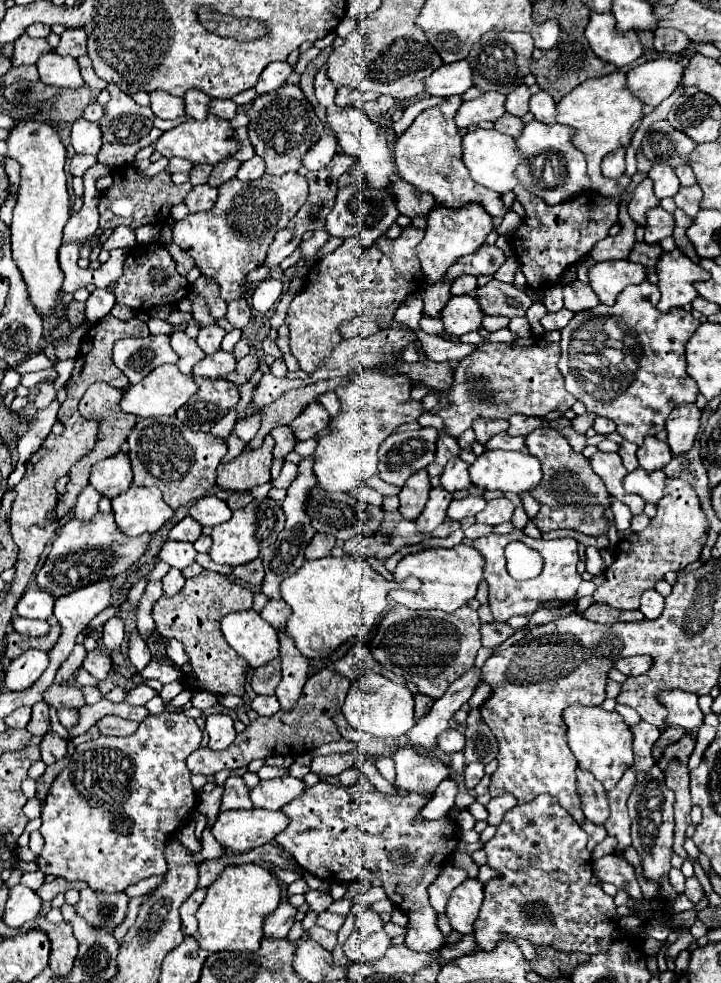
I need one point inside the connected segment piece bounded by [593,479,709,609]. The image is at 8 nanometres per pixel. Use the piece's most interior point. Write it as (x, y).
(674, 538)

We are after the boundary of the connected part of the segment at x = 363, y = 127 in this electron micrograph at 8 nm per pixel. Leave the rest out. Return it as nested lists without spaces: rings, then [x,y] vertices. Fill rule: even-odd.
[[[353,105],[327,109],[327,125],[329,125],[331,133],[337,137],[339,149],[343,153],[349,153],[349,155],[353,155],[353,157],[357,157],[361,161],[361,165],[367,171],[369,187],[371,189],[387,189],[389,187],[389,177],[395,171],[395,163],[393,163],[391,149],[387,145],[385,131],[379,125],[375,125],[373,121],[369,121],[367,115],[361,109],[353,107]]]

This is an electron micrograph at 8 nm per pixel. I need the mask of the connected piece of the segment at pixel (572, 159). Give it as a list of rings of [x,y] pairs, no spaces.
[[[533,119],[525,123],[525,129],[521,137],[517,139],[517,147],[521,153],[521,163],[517,167],[517,179],[527,191],[531,191],[533,195],[537,195],[549,205],[569,201],[571,197],[591,187],[587,169],[585,169],[585,157],[579,149],[573,147],[571,135],[573,135],[571,127],[565,127],[559,123],[541,123]]]

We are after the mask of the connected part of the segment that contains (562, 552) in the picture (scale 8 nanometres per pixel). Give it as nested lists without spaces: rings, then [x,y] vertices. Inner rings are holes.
[[[513,531],[509,535],[491,533],[487,537],[475,539],[475,549],[481,551],[483,557],[485,557],[483,577],[489,583],[489,607],[493,611],[495,621],[507,621],[513,615],[531,615],[539,607],[539,603],[547,601],[547,599],[569,599],[571,595],[575,595],[579,583],[583,581],[581,575],[577,573],[577,563],[579,563],[577,541],[571,539],[571,537],[545,541],[545,539],[531,539],[523,531]],[[509,541],[523,541],[525,545],[529,545],[531,549],[541,553],[543,571],[541,571],[539,577],[535,577],[531,581],[517,581],[507,573],[507,569],[505,569],[505,553],[503,551],[509,545]]]

